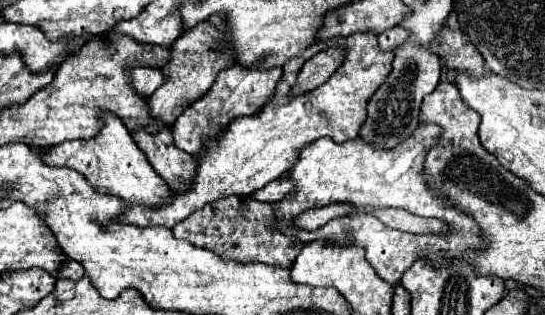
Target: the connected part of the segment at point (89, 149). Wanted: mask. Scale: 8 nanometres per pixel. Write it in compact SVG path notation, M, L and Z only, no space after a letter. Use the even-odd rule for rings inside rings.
M102 113L100 117L102 127L96 137L86 141L64 141L50 147L38 147L28 145L32 151L36 151L48 165L54 167L70 167L86 175L90 185L108 195L116 195L124 199L126 203L144 203L144 205L160 205L170 197L170 191L166 189L164 179L154 171L154 167L148 163L146 155L140 151L140 147L130 137L124 123L114 113Z

